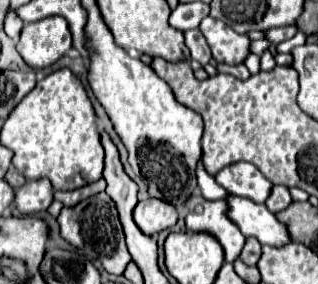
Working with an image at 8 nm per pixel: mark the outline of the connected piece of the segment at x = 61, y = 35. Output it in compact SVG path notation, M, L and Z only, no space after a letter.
M62 16L24 24L18 52L30 68L52 66L72 48L72 34Z

